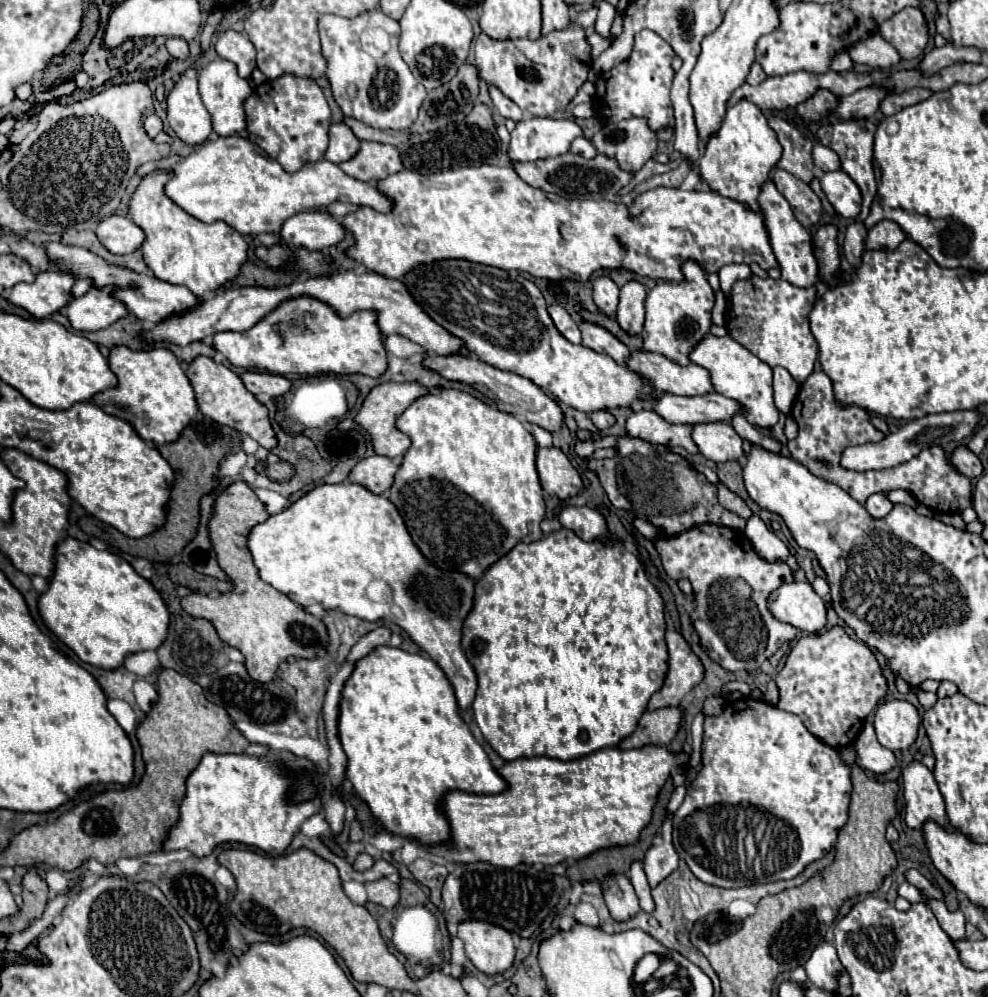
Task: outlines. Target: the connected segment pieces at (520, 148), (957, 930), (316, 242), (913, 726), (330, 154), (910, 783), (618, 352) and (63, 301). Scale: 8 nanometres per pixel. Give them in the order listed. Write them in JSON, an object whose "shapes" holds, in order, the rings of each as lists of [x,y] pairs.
{"shapes":[[[[526,117],[510,131],[508,159],[528,163],[564,155],[578,135],[582,135],[582,129],[570,119]]],[[[930,901],[928,905],[934,911],[940,927],[950,935],[950,939],[952,941],[962,941],[964,933],[966,933],[966,929],[964,929],[964,913],[962,911],[954,911],[954,913],[948,911],[944,901]]],[[[306,211],[284,221],[280,235],[286,245],[326,249],[346,237],[346,227],[326,211]]],[[[906,699],[884,701],[874,715],[874,729],[878,741],[890,749],[908,749],[918,735],[920,715],[912,703]]],[[[342,123],[330,125],[328,137],[330,137],[330,143],[328,143],[328,149],[326,149],[326,153],[324,153],[324,159],[330,161],[330,163],[340,165],[342,161],[348,161],[348,159],[358,151],[360,141],[358,141],[358,139],[354,137],[354,133],[352,133],[346,125],[342,125]]],[[[920,761],[910,763],[902,771],[904,779],[904,799],[906,799],[906,825],[910,829],[922,829],[926,821],[938,823],[942,829],[946,827],[946,807],[944,797],[934,781],[934,775]]],[[[582,321],[578,327],[582,333],[582,345],[586,345],[598,353],[610,355],[618,365],[628,363],[632,351],[624,343],[620,343],[610,331],[606,331],[604,327],[598,327],[594,323],[586,323],[586,321]]],[[[44,271],[36,275],[34,283],[18,283],[8,301],[24,307],[38,319],[44,319],[60,309],[64,309],[72,301],[72,287],[76,283],[76,275]]]]}

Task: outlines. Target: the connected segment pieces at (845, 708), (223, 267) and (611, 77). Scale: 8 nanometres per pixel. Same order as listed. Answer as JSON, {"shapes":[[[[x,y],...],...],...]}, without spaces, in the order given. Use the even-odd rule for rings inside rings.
{"shapes":[[[[832,627],[830,631],[822,631],[816,635],[802,637],[790,651],[782,671],[776,675],[776,685],[780,689],[780,701],[778,707],[782,711],[794,713],[802,719],[804,727],[816,735],[826,745],[840,749],[846,745],[852,745],[856,739],[856,733],[862,729],[866,717],[876,707],[876,703],[886,695],[886,679],[882,675],[882,669],[874,657],[874,653],[860,641],[846,635],[842,627]]],[[[164,169],[146,175],[130,199],[130,217],[146,233],[142,255],[144,263],[154,271],[154,275],[166,283],[184,285],[200,297],[200,293],[216,291],[226,281],[236,277],[240,265],[246,261],[248,245],[230,225],[222,221],[212,225],[202,223],[170,201],[170,197],[164,193],[168,181],[170,173]]],[[[642,29],[636,35],[636,43],[632,55],[602,73],[596,81],[596,109],[606,123],[618,123],[630,117],[646,117],[650,129],[662,129],[674,125],[674,111],[670,105],[670,85],[674,79],[674,71],[670,67],[674,59],[672,47],[658,37],[654,31]]]]}

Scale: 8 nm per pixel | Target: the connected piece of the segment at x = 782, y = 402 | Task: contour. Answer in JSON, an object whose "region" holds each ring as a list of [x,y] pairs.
{"region":[[[772,367],[772,371],[774,371],[774,401],[776,401],[776,407],[784,415],[788,415],[790,409],[792,409],[794,397],[798,395],[800,385],[794,381],[794,377],[786,369]]]}

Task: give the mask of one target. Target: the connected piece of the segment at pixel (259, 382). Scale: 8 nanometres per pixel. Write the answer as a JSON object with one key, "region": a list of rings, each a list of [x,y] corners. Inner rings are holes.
{"region":[[[246,371],[240,375],[244,387],[250,393],[268,393],[272,397],[284,395],[290,389],[290,381],[282,375],[272,375],[272,373],[258,373],[258,371]]]}

